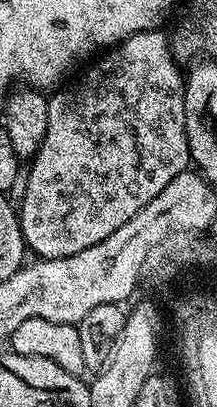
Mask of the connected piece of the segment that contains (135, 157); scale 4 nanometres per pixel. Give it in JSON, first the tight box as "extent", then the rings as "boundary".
{"extent":[19,28,191,259],"boundary":[[[161,28],[148,30],[142,34],[131,36],[126,42],[112,47],[106,53],[109,55],[99,59],[78,82],[71,83],[66,90],[58,89],[56,91],[58,94],[49,98],[47,136],[43,136],[43,144],[37,150],[37,155],[28,163],[27,173],[24,175],[26,191],[19,209],[23,240],[32,253],[33,250],[37,253],[34,255],[38,259],[75,256],[79,252],[107,240],[107,236],[111,236],[111,232],[115,232],[115,228],[123,228],[123,224],[127,224],[127,220],[131,220],[131,216],[135,216],[135,212],[139,212],[147,204],[151,204],[151,200],[155,200],[155,196],[159,196],[159,192],[163,192],[163,188],[167,188],[167,184],[171,184],[171,180],[175,180],[175,176],[186,173],[191,159],[187,144],[187,128],[185,127],[185,78],[182,67],[173,56],[170,35],[164,34],[163,31],[164,29]]]}

